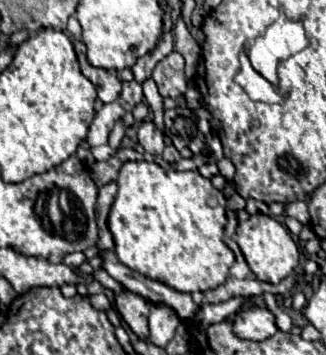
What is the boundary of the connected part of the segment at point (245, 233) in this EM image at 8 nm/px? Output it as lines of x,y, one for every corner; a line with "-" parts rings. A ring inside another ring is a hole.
254,214
250,216
246,222
240,222
236,232
234,232
234,242
240,246
250,270
256,274
258,280
262,282
270,282
270,284
278,284
280,280
284,280
286,276
290,276
294,272
294,268
298,266
298,246
296,242
290,238
288,228
284,228
278,220
274,220
268,214

